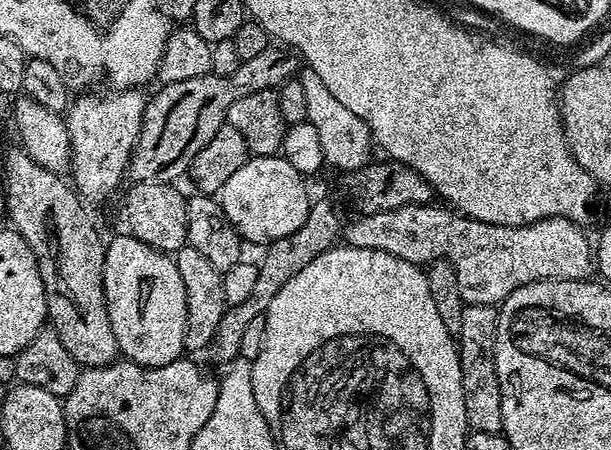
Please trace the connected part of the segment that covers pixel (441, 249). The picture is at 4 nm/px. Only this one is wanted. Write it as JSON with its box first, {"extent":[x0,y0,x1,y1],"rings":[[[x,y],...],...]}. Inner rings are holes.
{"extent":[341,202,593,306],"rings":[[[432,202],[430,204],[410,204],[409,206],[401,206],[397,210],[381,210],[377,214],[369,214],[364,216],[362,214],[354,217],[356,220],[344,227],[341,236],[344,241],[352,248],[364,248],[365,250],[381,250],[393,254],[397,258],[401,258],[410,264],[417,264],[420,266],[430,266],[436,260],[447,260],[449,266],[453,270],[453,274],[457,276],[457,290],[461,294],[464,305],[468,304],[494,304],[496,306],[502,304],[505,298],[509,298],[509,294],[513,294],[513,290],[517,290],[521,286],[529,286],[538,280],[581,280],[586,281],[593,272],[593,244],[587,241],[587,236],[582,232],[580,225],[574,220],[566,220],[564,216],[553,216],[550,220],[540,220],[537,224],[522,224],[514,228],[513,226],[501,226],[500,224],[490,224],[489,222],[481,222],[475,220],[471,216],[464,216],[462,212],[455,211],[450,206],[440,206],[438,203]]]}

